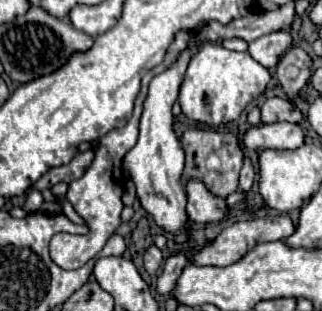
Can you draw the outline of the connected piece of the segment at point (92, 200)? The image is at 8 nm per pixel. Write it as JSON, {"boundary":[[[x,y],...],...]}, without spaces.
{"boundary":[[[178,32],[178,34],[176,34],[176,40],[172,42],[172,46],[170,46],[168,52],[166,52],[164,62],[162,62],[160,66],[152,68],[152,70],[142,78],[142,90],[140,90],[140,94],[138,94],[138,98],[136,98],[136,102],[134,102],[134,114],[132,114],[132,118],[128,120],[126,128],[118,128],[118,130],[108,132],[106,136],[102,136],[102,138],[98,140],[100,146],[98,146],[98,150],[96,150],[96,156],[94,156],[92,164],[90,164],[88,170],[84,172],[82,178],[74,180],[74,182],[70,184],[70,188],[68,188],[68,192],[66,192],[66,198],[70,200],[70,204],[74,206],[74,210],[78,212],[78,216],[86,222],[88,234],[76,235],[58,233],[50,240],[50,258],[55,264],[64,268],[64,270],[74,270],[74,268],[84,266],[90,258],[94,258],[94,254],[98,254],[98,252],[102,250],[102,246],[106,244],[106,240],[108,240],[108,238],[116,232],[116,228],[120,226],[120,212],[122,212],[122,208],[124,208],[124,204],[122,204],[122,200],[120,200],[120,198],[122,198],[122,188],[124,188],[124,186],[122,186],[122,184],[124,184],[122,158],[124,158],[124,154],[136,144],[136,138],[138,138],[138,120],[140,120],[140,114],[142,114],[142,104],[144,104],[146,94],[148,94],[148,82],[150,82],[156,74],[168,70],[168,68],[176,62],[176,58],[180,56],[180,52],[186,48],[186,44],[188,44],[188,32]]]}

